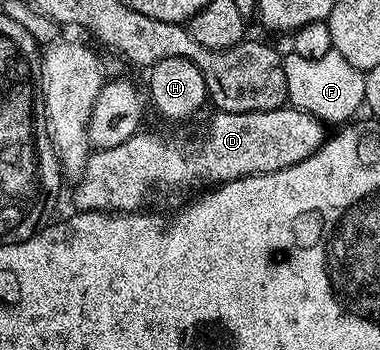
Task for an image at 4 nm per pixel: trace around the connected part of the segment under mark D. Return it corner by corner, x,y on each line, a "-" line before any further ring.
280,108
278,110
266,110
265,112
215,112
212,113
211,123
207,126
203,138
161,138
157,134
146,134
140,132
134,134
129,140
125,140
125,144
117,144
117,148
105,148
104,150
95,150
88,157
87,163
83,166
83,173
78,175
75,186
75,202
80,211
84,210
102,210
105,214
129,214
140,209
139,206
147,198
150,190
155,190
158,186
191,186
194,182
203,182
208,178
211,184
222,184
224,182
232,182
238,178
245,176
257,176
258,174
268,174
269,172
281,172
281,168
289,168
293,164
301,164
301,160
305,160
309,156
313,156
313,152
317,152
323,147
325,141
324,123
318,118
314,118
311,114
306,114
294,108

